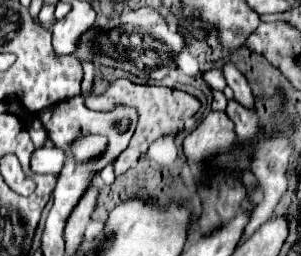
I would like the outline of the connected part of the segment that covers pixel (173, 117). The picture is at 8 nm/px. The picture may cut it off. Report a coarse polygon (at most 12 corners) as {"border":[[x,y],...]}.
{"border":[[114,80],[89,109],[138,108],[130,146],[114,162],[124,174],[160,136],[200,110],[188,92]]}

